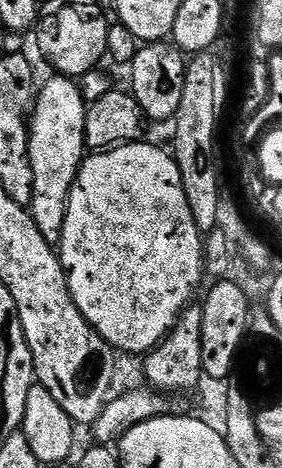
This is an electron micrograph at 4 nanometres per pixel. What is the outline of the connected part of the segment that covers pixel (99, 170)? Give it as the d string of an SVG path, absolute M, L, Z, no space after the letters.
M148 142L122 143L118 147L106 151L97 151L85 158L80 165L80 171L76 175L72 192L68 198L68 212L58 244L60 264L64 267L64 272L68 278L68 288L74 297L74 305L78 305L82 317L86 317L88 324L117 352L139 356L153 351L171 333L172 326L179 321L184 308L195 300L192 298L195 297L200 282L206 279L205 236L200 232L194 221L194 213L190 213L190 201L186 201L186 189L182 185L180 166L176 164L175 158L169 152L167 155L162 148L155 147L154 144Z

